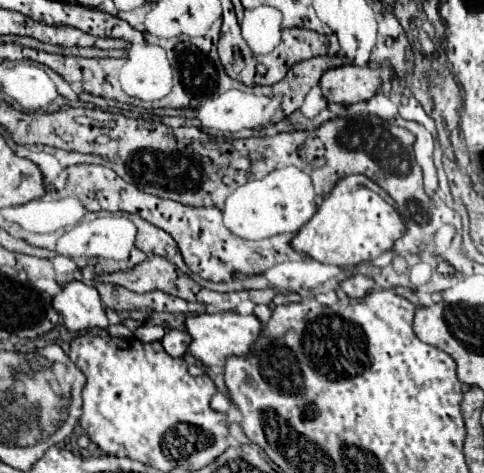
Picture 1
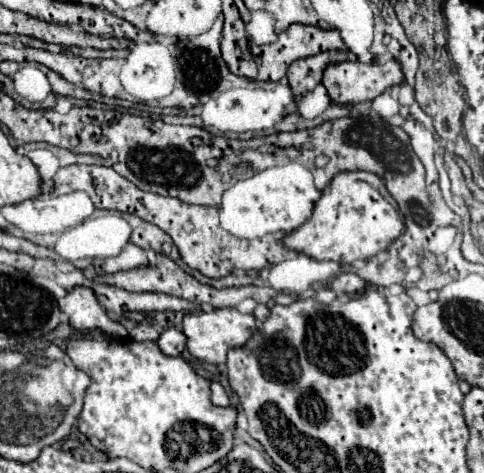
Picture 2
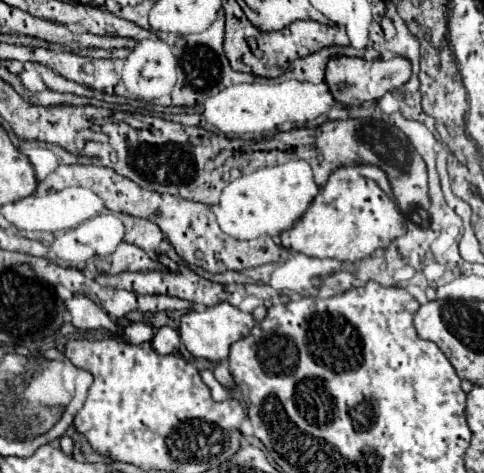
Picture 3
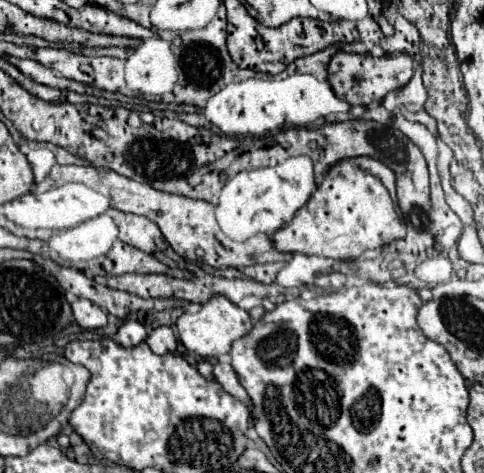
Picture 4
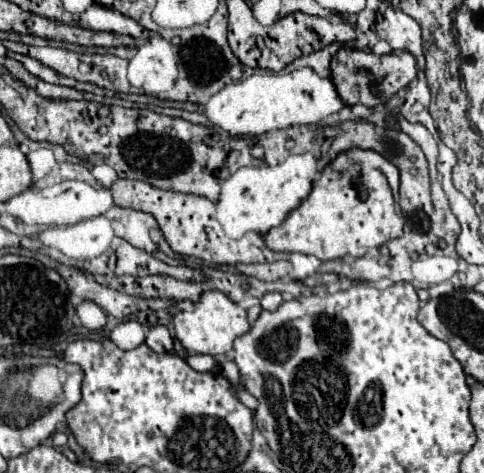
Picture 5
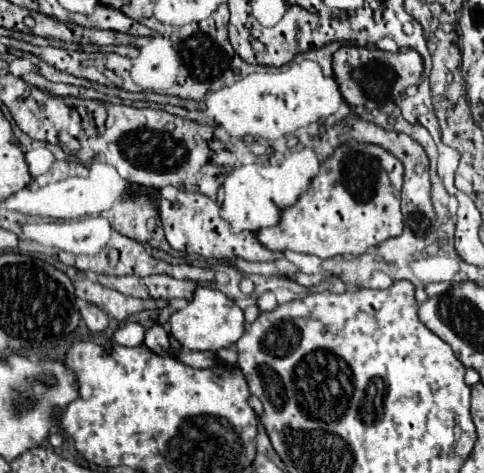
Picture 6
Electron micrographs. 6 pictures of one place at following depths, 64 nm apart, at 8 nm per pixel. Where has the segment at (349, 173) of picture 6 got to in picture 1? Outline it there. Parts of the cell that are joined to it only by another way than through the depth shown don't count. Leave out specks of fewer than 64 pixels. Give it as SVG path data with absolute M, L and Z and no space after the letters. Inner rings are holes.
M364 174L344 176L330 194L324 196L316 214L292 238L290 246L310 258L336 266L356 266L362 260L374 260L406 232L402 216L382 194L382 190Z

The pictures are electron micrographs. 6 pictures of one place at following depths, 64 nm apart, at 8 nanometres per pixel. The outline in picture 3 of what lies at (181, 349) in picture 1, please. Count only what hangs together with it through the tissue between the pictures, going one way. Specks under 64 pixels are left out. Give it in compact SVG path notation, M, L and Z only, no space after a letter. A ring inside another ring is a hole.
M162 326L150 340L150 346L158 354L176 354L180 348L180 334L170 326Z

